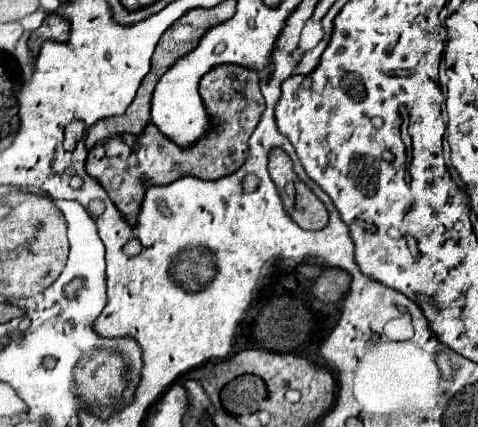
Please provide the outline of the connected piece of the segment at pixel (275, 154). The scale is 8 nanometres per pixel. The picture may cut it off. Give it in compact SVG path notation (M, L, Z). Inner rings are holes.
M276 147L268 155L268 171L278 189L286 213L302 229L322 229L328 223L324 203L298 179L292 169L292 159L284 149Z

